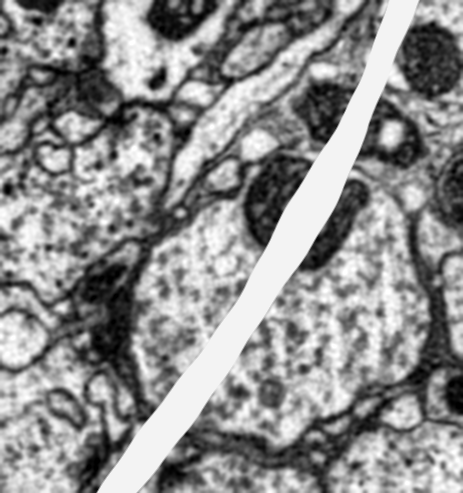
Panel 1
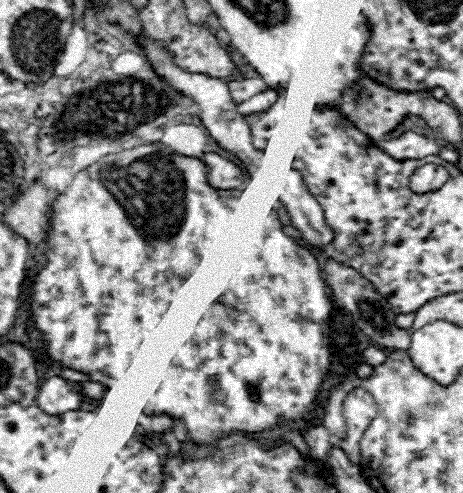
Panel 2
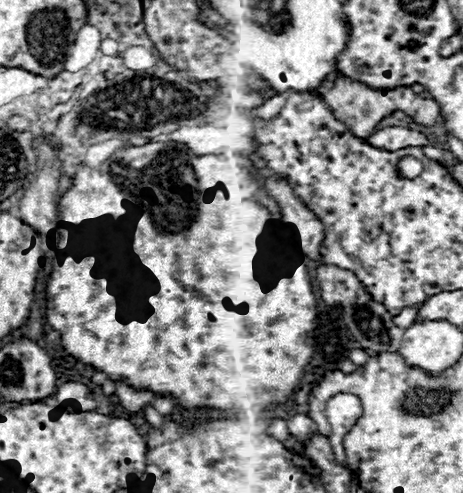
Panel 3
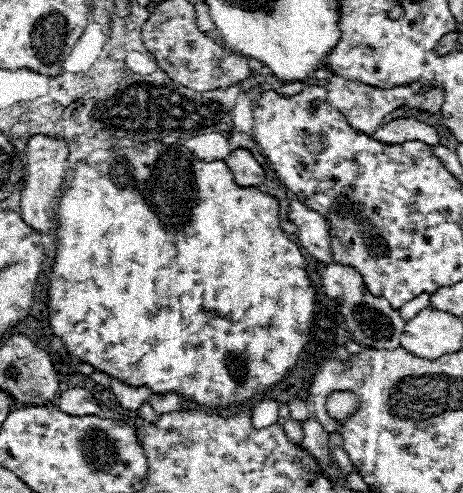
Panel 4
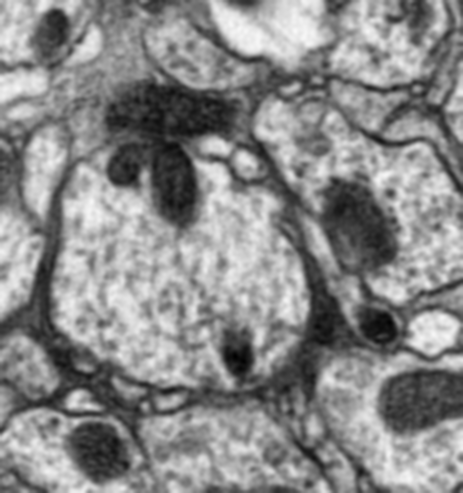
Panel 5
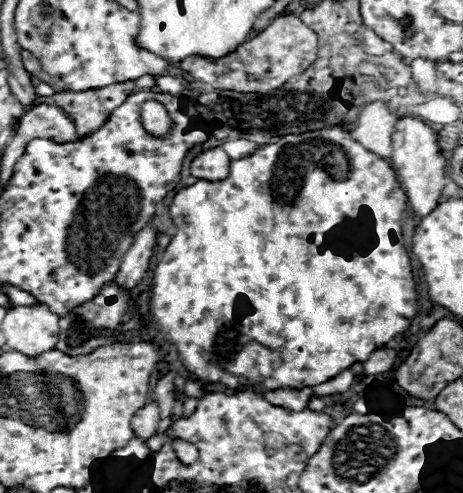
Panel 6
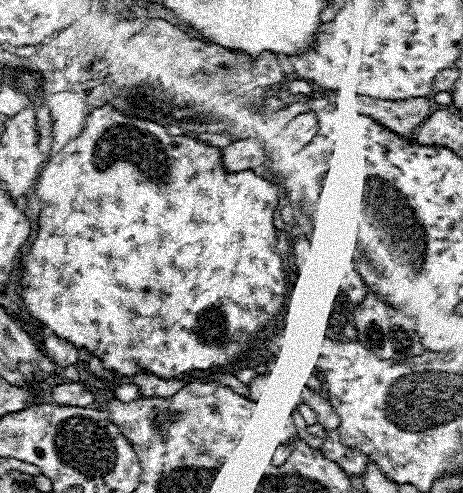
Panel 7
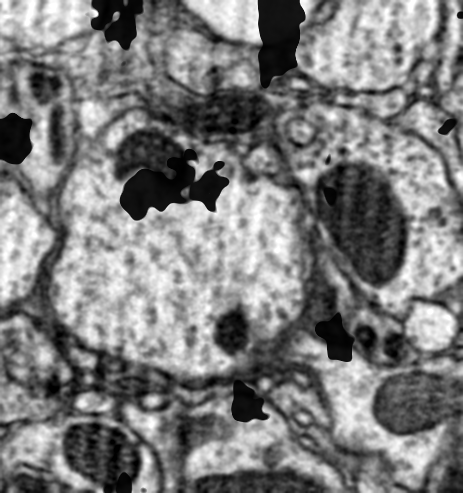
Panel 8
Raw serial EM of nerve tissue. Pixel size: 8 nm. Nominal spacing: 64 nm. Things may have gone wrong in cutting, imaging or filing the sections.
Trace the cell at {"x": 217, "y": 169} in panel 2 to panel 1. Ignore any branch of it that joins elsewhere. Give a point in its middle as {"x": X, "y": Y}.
{"x": 227, "y": 177}

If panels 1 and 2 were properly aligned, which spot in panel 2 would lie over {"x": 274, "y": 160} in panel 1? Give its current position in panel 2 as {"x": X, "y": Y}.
{"x": 161, "y": 160}

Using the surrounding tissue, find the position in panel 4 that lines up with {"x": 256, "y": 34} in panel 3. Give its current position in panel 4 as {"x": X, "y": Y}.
{"x": 259, "y": 28}

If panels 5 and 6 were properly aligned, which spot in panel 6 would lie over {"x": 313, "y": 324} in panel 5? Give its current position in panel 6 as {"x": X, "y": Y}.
{"x": 149, "y": 324}

